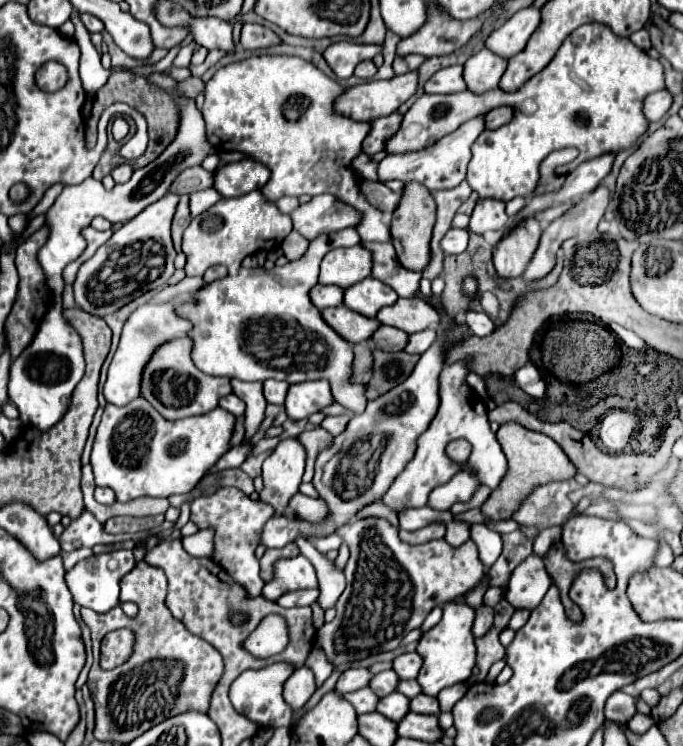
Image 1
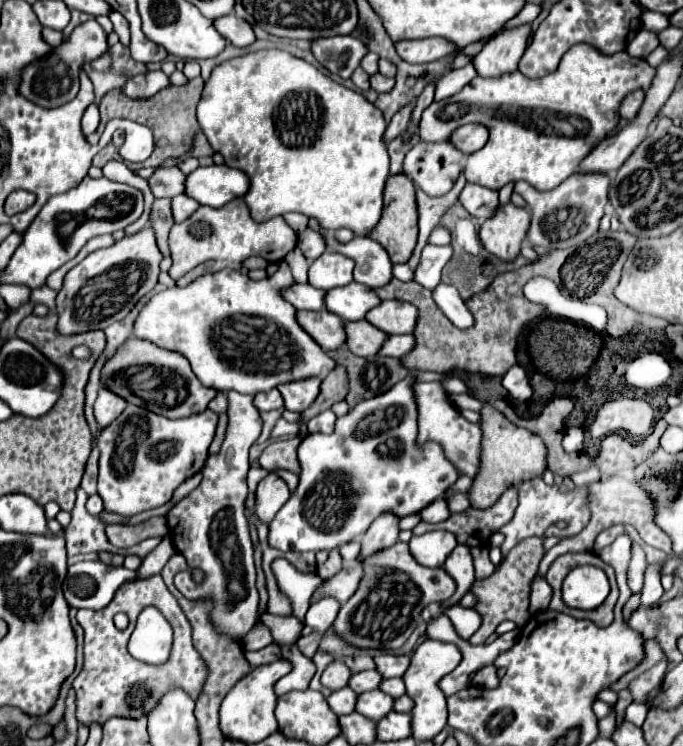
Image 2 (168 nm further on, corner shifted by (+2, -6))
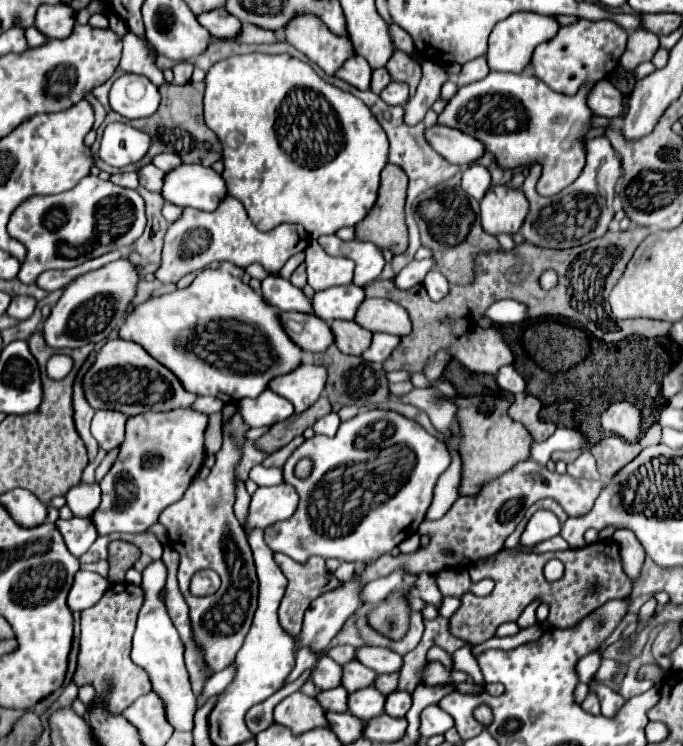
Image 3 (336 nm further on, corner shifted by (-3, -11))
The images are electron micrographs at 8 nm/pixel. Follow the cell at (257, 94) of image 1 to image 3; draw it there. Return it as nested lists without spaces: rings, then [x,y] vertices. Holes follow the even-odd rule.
[[[289,54],[231,56],[231,58],[221,60],[215,66],[211,66],[211,70],[207,72],[205,84],[207,84],[207,90],[205,90],[205,124],[219,136],[221,146],[223,146],[223,164],[225,164],[223,178],[227,182],[229,196],[243,202],[249,218],[253,220],[253,224],[261,232],[273,230],[275,226],[285,224],[285,222],[293,222],[293,224],[301,224],[313,238],[319,238],[323,234],[335,234],[339,228],[355,226],[371,212],[371,208],[375,206],[377,196],[379,196],[381,170],[389,162],[389,140],[387,140],[381,124],[377,124],[371,110],[357,96],[353,96],[351,92],[343,92],[341,88],[325,82],[307,62],[293,58]]]

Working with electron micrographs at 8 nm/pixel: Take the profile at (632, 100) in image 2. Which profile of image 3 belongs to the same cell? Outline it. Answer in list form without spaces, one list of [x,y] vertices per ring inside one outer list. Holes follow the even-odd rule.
[[[599,80],[587,100],[593,114],[603,118],[623,118],[623,92],[611,80]]]

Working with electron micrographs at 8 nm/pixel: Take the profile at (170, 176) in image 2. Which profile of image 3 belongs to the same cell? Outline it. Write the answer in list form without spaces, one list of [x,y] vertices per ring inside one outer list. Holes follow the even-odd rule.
[[[149,164],[149,166],[143,166],[139,170],[139,182],[143,188],[147,188],[149,192],[157,192],[161,194],[161,188],[163,188],[163,182],[165,182],[165,172],[159,170],[157,166]]]

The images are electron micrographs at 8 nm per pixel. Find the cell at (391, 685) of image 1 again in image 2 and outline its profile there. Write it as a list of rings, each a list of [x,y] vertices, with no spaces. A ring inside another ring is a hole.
[[[368,669],[368,671],[360,671],[360,673],[354,673],[348,681],[348,687],[356,693],[364,693],[364,691],[372,691],[372,689],[378,689],[382,681],[382,675],[376,671],[376,669]]]

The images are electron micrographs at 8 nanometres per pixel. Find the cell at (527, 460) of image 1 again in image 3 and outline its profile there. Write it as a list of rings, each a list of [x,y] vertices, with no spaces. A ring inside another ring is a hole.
[[[461,396],[455,400],[455,404],[459,406],[459,410],[457,410],[457,420],[461,424],[459,452],[461,452],[461,460],[463,460],[463,480],[461,480],[459,494],[475,496],[483,488],[483,484],[509,472],[519,462],[529,460],[533,438],[523,424],[509,418],[509,414],[507,414],[509,402],[505,398],[485,398],[485,406],[493,406],[493,410],[485,412],[485,414],[479,410],[481,398]]]

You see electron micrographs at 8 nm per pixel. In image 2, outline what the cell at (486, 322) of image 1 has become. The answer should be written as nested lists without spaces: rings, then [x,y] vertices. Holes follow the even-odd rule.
[[[438,283],[436,289],[432,289],[432,299],[450,317],[450,321],[454,321],[454,325],[458,325],[458,327],[472,325],[472,315],[470,315],[470,311],[466,311],[468,307],[462,303],[462,297],[458,295],[454,285]]]

